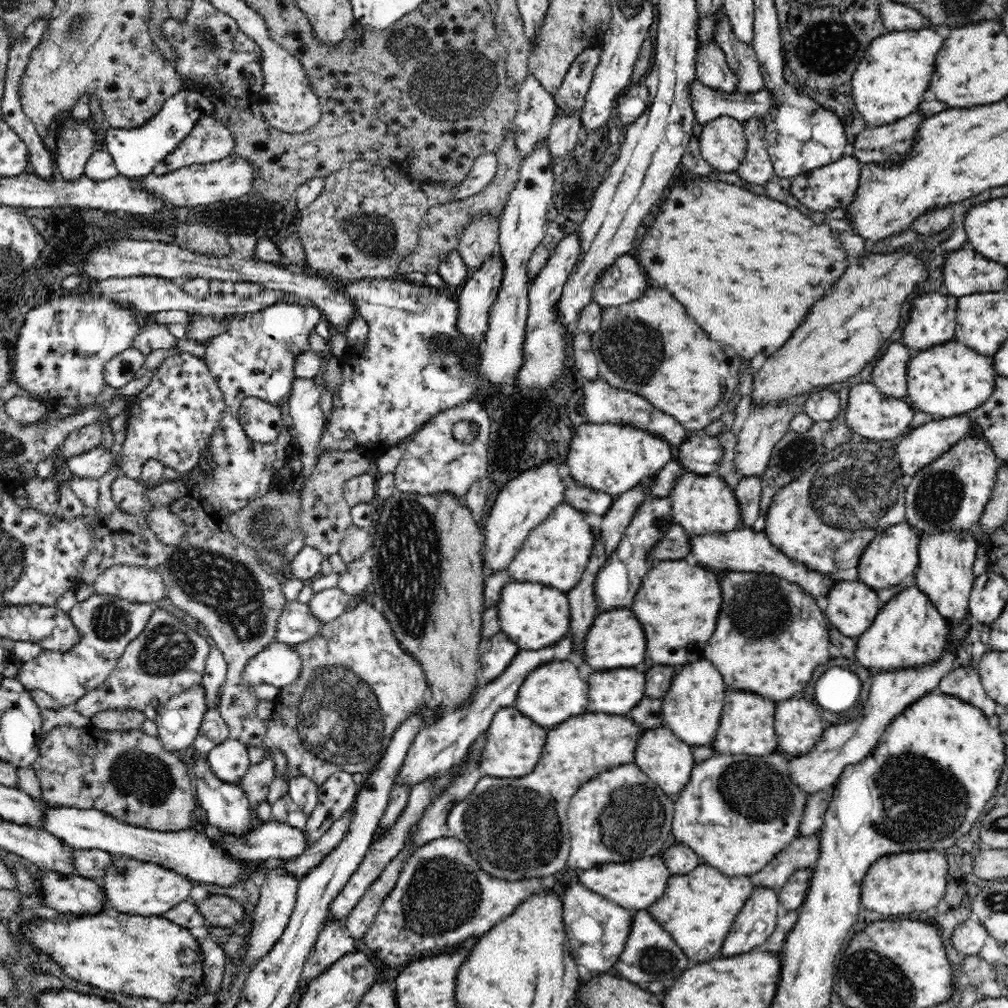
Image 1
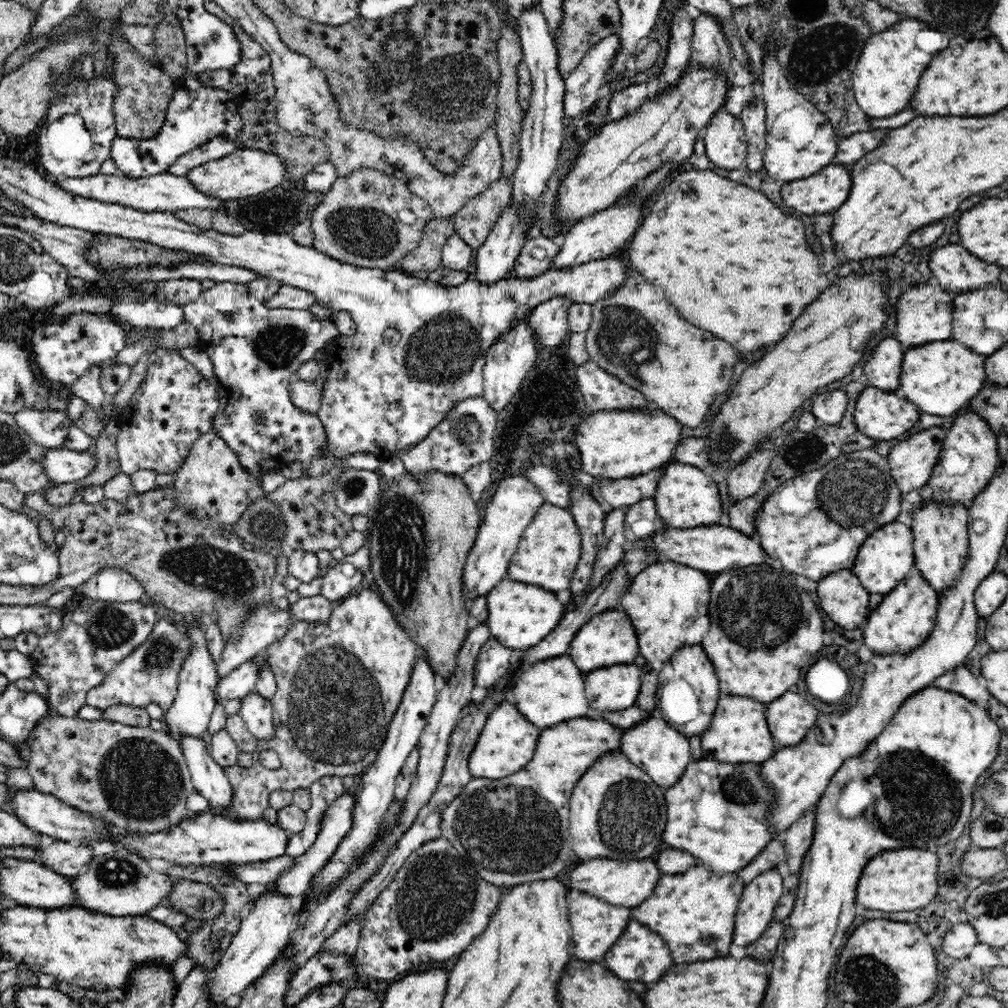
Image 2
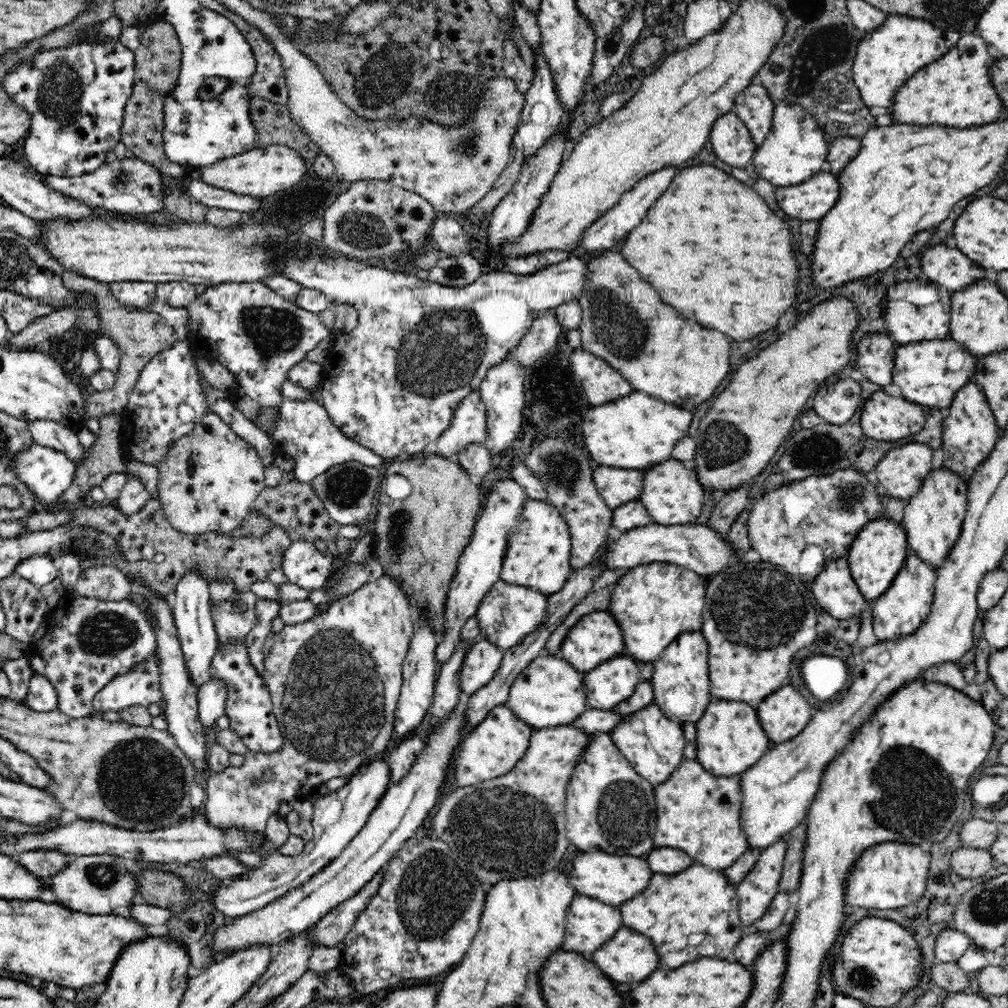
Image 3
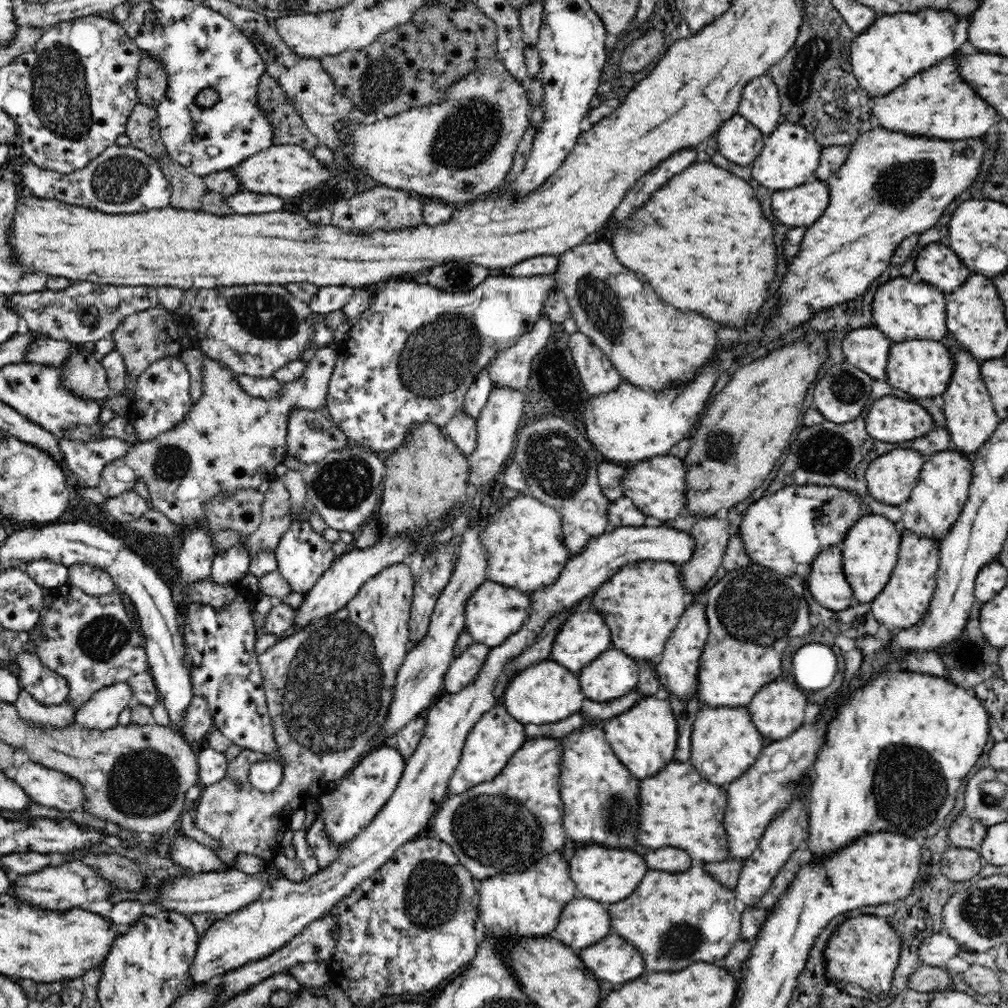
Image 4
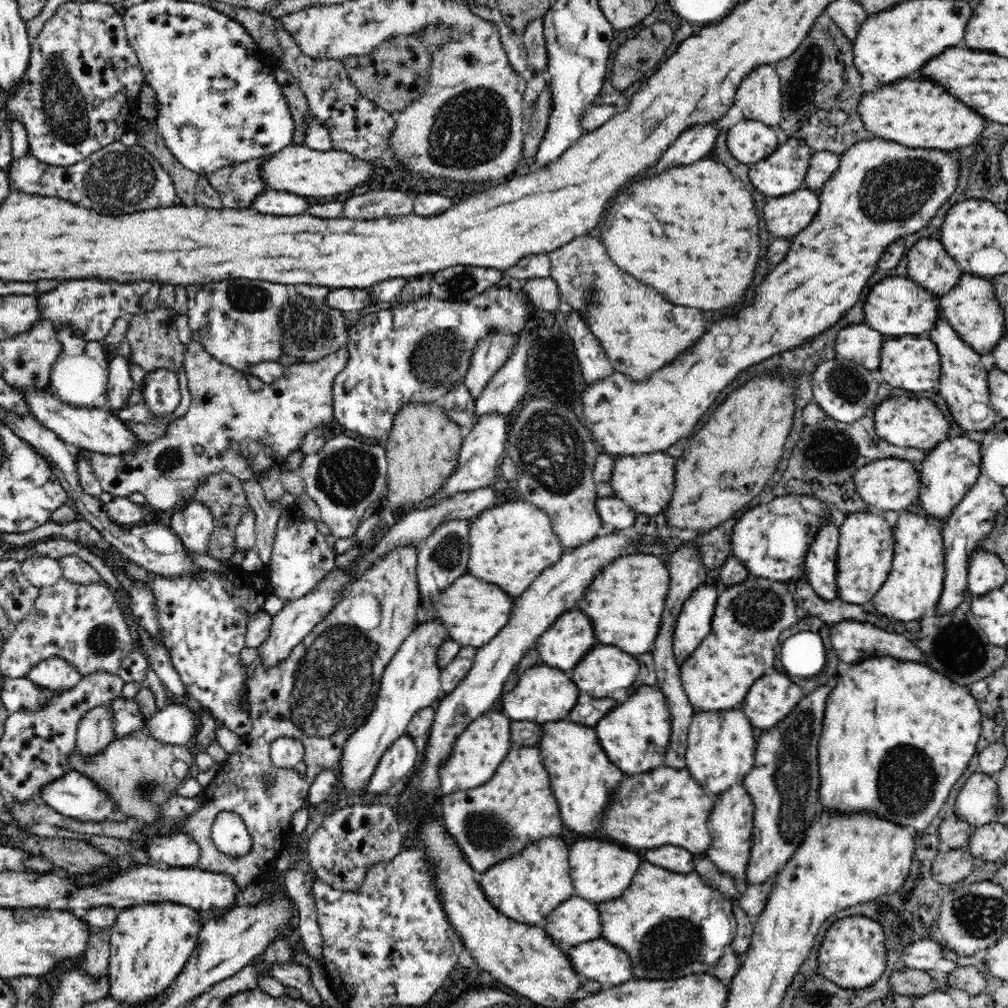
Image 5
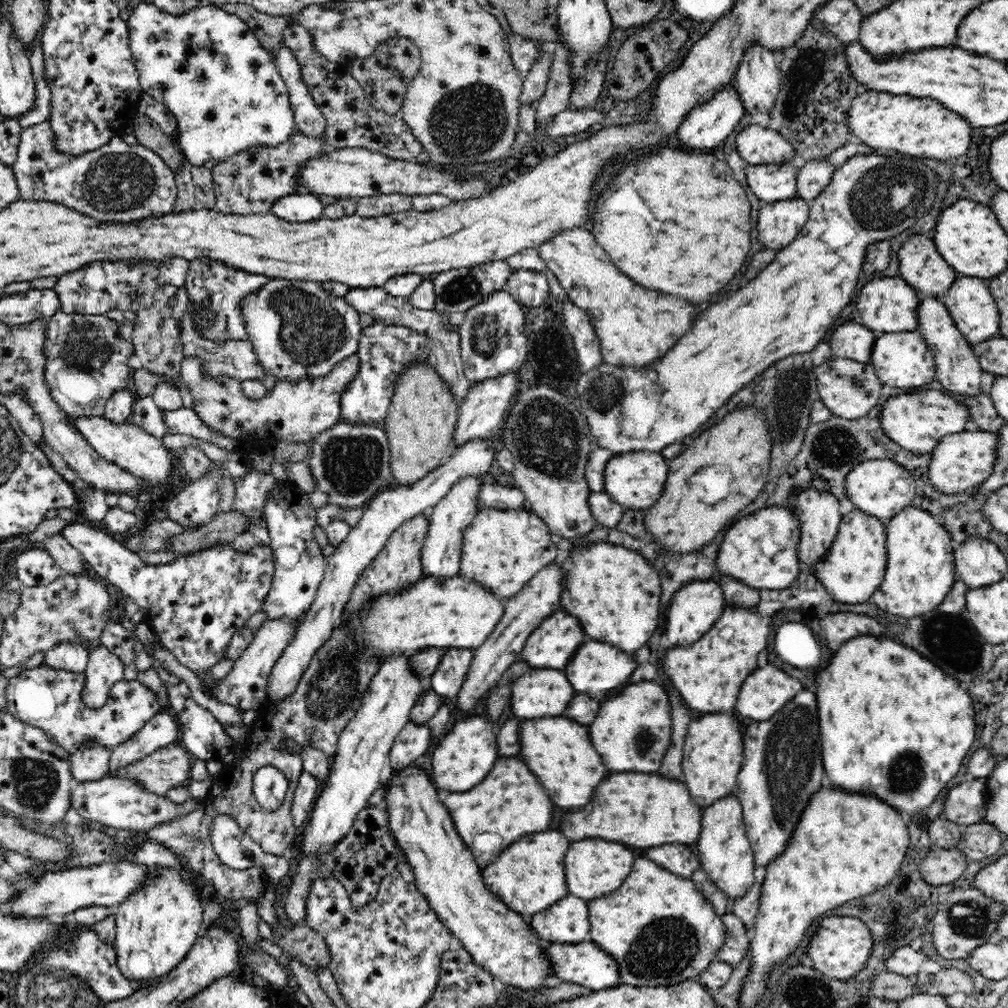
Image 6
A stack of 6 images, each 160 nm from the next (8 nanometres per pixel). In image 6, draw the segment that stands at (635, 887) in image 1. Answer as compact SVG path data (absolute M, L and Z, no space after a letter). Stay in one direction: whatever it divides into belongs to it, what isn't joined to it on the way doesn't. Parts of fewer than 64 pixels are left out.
M606 840L572 842L566 854L566 884L570 894L582 900L594 900L596 896L614 892L616 888L620 888L620 884L624 884L628 872L632 870L632 860L634 852L616 842L606 842Z

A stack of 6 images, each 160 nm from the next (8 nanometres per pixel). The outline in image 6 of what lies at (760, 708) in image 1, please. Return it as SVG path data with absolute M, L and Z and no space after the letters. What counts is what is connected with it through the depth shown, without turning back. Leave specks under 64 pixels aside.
M734 711L734 714L732 712L704 714L704 716L700 716L700 718L695 719L690 724L688 734L686 735L686 744L684 744L684 764L682 764L682 768L684 768L684 782L686 782L694 802L698 806L710 806L714 800L718 800L718 798L723 799L735 789L737 773L740 772L742 764L741 752L743 748L740 748L742 746L740 744L740 728L744 730L744 726L740 722L744 722L744 720Z

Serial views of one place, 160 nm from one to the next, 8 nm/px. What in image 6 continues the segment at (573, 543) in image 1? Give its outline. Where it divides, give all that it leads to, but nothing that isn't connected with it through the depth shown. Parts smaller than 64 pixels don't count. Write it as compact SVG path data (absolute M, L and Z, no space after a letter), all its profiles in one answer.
M487 507L478 512L473 522L464 529L464 542L461 545L460 568L457 574L474 580L485 590L509 599L528 580L545 566L558 559L561 552L556 547L556 538L550 532L547 524L532 510L508 509L500 510Z

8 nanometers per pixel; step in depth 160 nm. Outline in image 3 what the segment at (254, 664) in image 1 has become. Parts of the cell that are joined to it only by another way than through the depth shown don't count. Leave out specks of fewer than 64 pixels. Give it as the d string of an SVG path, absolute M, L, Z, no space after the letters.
M210 678L198 687L198 720L208 729L225 714L225 684Z

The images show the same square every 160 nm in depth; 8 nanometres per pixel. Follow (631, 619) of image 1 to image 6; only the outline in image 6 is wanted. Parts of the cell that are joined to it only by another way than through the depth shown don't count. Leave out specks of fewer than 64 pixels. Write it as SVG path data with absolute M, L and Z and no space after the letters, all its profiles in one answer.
M558 610L530 634L520 660L536 668L562 670L564 664L572 660L572 652L584 642L582 638L584 632L580 632L580 624L564 610Z

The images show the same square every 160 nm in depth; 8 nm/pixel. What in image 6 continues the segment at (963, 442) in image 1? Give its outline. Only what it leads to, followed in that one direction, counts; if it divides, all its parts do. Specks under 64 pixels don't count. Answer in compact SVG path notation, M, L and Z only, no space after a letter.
M934 298L920 300L917 305L916 330L922 335L935 360L935 379L946 389L948 394L953 393L975 398L982 387L982 370L972 352L971 344L956 328L947 305Z

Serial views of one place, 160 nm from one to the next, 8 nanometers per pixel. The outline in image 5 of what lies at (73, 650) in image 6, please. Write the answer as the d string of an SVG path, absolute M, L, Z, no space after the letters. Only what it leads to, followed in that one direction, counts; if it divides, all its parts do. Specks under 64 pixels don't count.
M52 656L36 664L26 674L34 683L50 687L50 689L70 689L80 682L82 676L79 668L68 662L67 658Z

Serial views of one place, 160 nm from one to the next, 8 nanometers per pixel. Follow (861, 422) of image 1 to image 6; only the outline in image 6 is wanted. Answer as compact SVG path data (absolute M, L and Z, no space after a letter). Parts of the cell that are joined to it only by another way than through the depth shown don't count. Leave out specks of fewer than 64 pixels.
M926 390L920 394L900 394L883 400L882 406L882 431L904 451L915 455L931 454L943 436L964 431L964 424L970 417L968 404L958 402L956 396L951 396L946 391Z

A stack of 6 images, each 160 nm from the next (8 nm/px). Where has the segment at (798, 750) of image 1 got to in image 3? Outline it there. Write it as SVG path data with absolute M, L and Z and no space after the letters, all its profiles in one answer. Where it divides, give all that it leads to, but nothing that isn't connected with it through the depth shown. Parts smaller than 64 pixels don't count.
M792 686L780 688L758 706L758 718L772 744L798 736L812 716L808 702Z

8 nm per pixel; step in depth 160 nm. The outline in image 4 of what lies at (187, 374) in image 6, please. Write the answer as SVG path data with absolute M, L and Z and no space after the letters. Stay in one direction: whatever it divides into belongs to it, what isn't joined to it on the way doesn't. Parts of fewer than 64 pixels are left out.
M338 346L319 348L305 364L301 376L283 383L281 396L270 400L246 394L236 381L236 373L204 355L204 360L200 360L202 394L184 421L152 441L132 445L124 456L106 464L98 490L112 498L132 490L136 480L142 478L152 496L151 508L162 512L174 527L205 525L204 504L208 500L218 494L230 496L246 488L258 489L264 480L276 477L276 465L283 464L289 455L286 445L289 415L294 408L311 411L325 408L338 349Z

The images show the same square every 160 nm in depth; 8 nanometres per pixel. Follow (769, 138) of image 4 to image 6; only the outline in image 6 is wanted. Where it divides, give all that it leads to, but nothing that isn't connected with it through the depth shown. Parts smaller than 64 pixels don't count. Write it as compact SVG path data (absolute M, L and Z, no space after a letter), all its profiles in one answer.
M794 164L745 166L746 182L763 203L778 203L797 196L798 168Z

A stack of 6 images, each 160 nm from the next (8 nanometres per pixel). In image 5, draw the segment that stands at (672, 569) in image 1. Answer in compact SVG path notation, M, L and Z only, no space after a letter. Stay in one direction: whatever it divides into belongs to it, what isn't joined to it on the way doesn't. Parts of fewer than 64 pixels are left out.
M632 552L614 557L597 570L577 602L577 609L590 616L602 644L618 646L632 656L644 654L650 652L658 636L669 580L669 568L660 556Z

